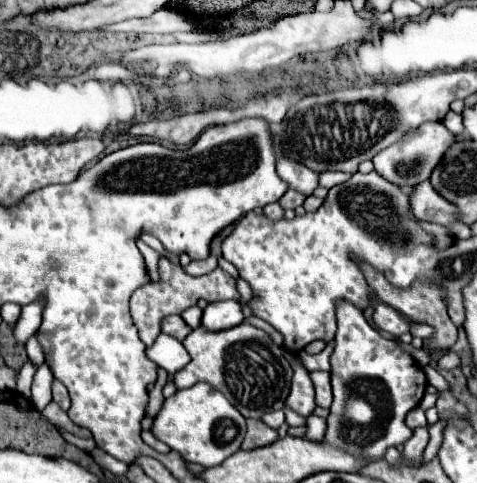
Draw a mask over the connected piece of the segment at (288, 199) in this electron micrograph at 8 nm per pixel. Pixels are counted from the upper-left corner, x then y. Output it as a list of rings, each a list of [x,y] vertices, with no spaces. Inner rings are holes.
[[[288,189],[288,191],[282,195],[280,205],[282,205],[284,209],[296,209],[296,207],[300,207],[300,205],[304,203],[304,199],[306,199],[306,195],[302,195],[300,191],[292,191],[292,189]]]

